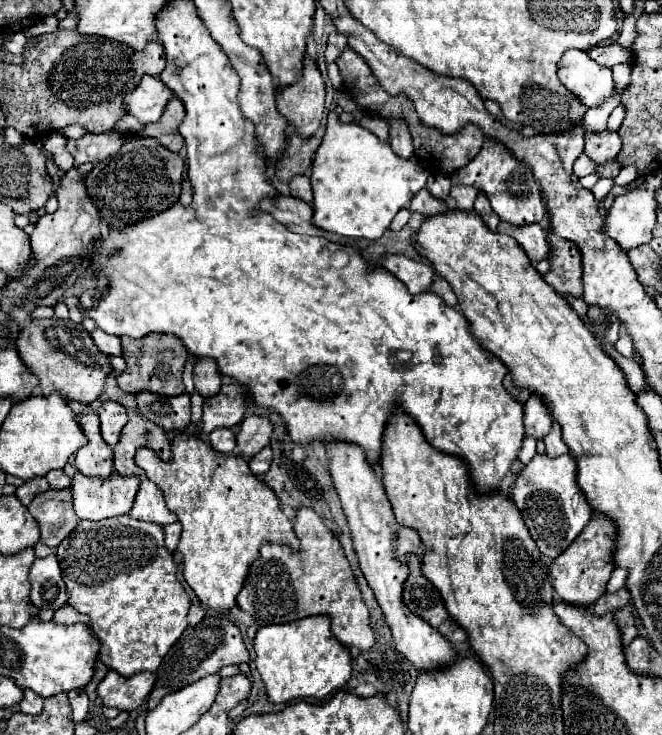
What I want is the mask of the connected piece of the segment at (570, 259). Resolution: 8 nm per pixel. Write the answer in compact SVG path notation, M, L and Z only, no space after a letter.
M545 216L539 222L549 240L549 264L551 270L543 276L549 286L553 286L559 294L573 294L573 296L583 296L583 282L581 282L581 252L575 242L565 240L561 236L555 236L551 232L549 218Z

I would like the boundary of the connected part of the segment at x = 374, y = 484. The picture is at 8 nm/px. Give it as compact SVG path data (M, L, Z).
M331 440L331 444L325 444L325 450L327 450L327 464L329 464L331 480L339 494L345 518L349 522L353 548L357 552L361 570L393 632L395 648L405 658L409 658L409 662L417 670L447 666L457 656L457 650L435 628L431 628L429 622L413 614L403 602L403 582L409 578L409 568L403 562L399 562L395 554L399 524L393 516L393 510L391 510L391 504L387 500L381 480L377 478L375 470L367 462L365 450L351 442L339 444L339 440Z

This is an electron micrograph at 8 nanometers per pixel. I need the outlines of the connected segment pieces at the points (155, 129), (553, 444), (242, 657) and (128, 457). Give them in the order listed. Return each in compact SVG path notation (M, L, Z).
M173 96L167 102L167 108L163 116L157 120L157 124L145 124L143 130L135 132L139 138L155 138L161 146L165 146L171 152L181 152L183 150L183 140L179 134L179 124L185 118L185 106Z
M555 422L553 428L549 430L549 436L545 436L543 440L545 440L545 446L547 446L547 454L549 454L549 456L569 454L569 448L567 448L567 444L565 444L563 438L561 438L561 428L559 428L557 422Z
M209 612L199 624L189 626L163 658L157 670L157 684L147 698L147 706L149 710L153 710L163 696L177 692L179 688L185 688L207 674L215 674L227 664L243 664L243 662L249 662L249 652L245 648L241 630L225 614Z
M129 410L129 422L123 426L121 438L113 448L113 466L119 474L129 476L129 474L139 474L143 472L133 464L133 456L137 448L147 446L160 456L164 462L171 459L171 444L163 428L157 428L157 424L145 420L139 416L139 412Z

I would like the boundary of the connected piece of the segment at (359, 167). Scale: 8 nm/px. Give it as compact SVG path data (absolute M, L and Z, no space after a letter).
M329 112L323 140L315 152L313 186L313 226L341 236L377 240L389 228L393 216L425 188L429 172L417 158L401 158L389 142L379 140L359 124L343 124L339 114Z

